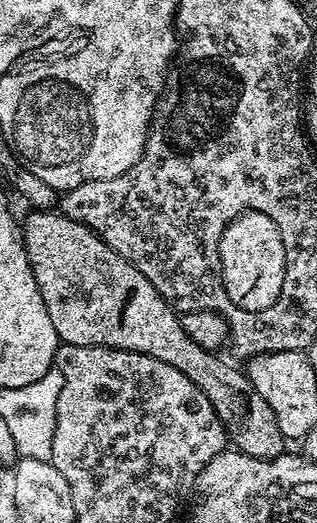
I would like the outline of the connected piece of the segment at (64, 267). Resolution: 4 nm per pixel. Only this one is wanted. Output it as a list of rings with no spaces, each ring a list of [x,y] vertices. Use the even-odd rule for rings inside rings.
[[[41,209],[28,212],[27,222],[22,222],[23,242],[27,258],[33,271],[33,279],[37,279],[37,287],[41,291],[41,299],[45,303],[45,311],[49,311],[49,319],[53,323],[53,331],[57,331],[60,342],[77,347],[93,347],[104,345],[110,349],[128,349],[134,353],[149,353],[151,356],[177,367],[201,391],[205,391],[205,399],[213,403],[217,411],[217,419],[227,432],[228,442],[238,452],[253,455],[257,459],[279,457],[285,451],[285,438],[281,427],[277,427],[277,415],[269,411],[269,403],[257,395],[253,383],[246,372],[235,365],[219,358],[218,352],[203,349],[185,331],[180,314],[160,295],[157,287],[137,271],[137,267],[124,259],[120,253],[113,251],[87,225],[66,217],[62,211]]]

